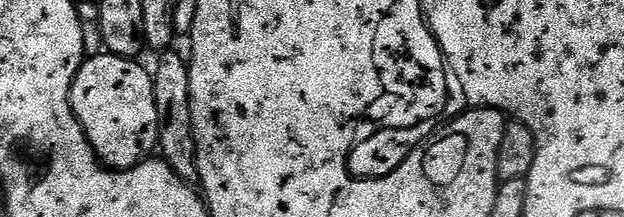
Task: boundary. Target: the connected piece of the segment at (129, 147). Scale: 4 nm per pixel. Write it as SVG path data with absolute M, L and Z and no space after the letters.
M91 55L83 59L70 87L70 109L80 122L86 143L107 168L117 170L141 164L158 146L154 78L138 63L125 56Z

